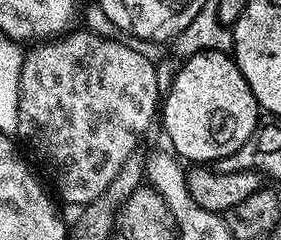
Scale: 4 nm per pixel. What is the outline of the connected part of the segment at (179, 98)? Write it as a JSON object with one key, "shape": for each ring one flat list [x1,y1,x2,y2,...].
{"shape":[[208,50,185,58,181,65,182,70,175,75,170,91,167,95,165,92,164,100,160,105,160,121,162,117,166,137,170,140,169,148,179,158,190,163,216,163,222,157,235,153,254,134,254,130,260,124,258,100,256,95,252,95,252,87,248,87,248,79,244,79,240,67,229,52]]}

